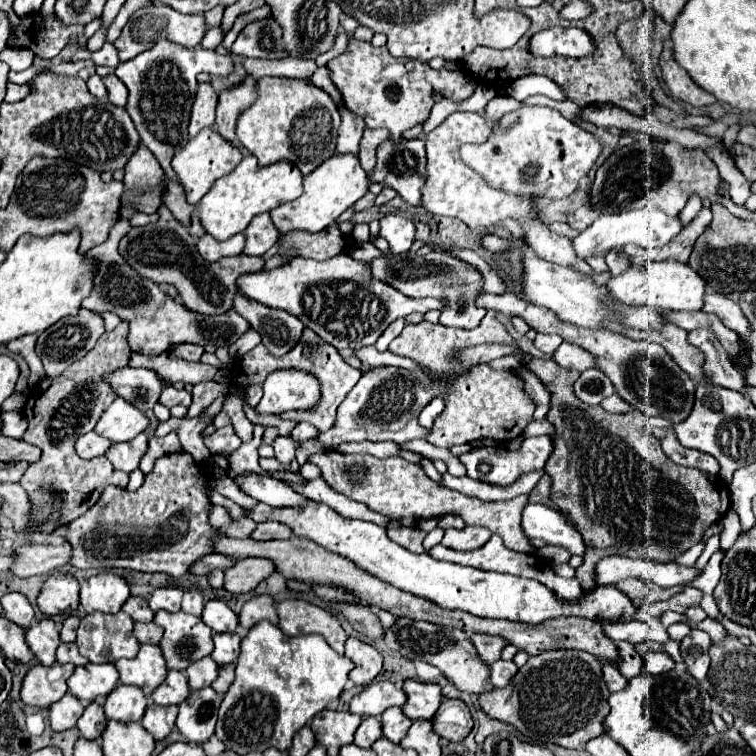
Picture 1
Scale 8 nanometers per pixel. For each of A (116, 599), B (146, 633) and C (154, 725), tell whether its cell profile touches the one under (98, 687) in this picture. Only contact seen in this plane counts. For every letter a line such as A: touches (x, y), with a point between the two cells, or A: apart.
A: apart
B: apart
C: apart

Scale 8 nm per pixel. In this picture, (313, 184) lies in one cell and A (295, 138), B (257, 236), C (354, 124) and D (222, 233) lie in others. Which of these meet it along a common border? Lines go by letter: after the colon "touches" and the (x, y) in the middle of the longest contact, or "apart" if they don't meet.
A: touches (320, 164)
B: touches (274, 223)
C: touches (346, 152)
D: touches (294, 199)

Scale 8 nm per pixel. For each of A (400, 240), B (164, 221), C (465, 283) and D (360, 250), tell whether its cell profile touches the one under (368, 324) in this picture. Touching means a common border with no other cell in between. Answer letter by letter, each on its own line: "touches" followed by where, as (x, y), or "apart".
A: apart
B: touches (245, 273)
C: touches (402, 292)
D: touches (356, 258)

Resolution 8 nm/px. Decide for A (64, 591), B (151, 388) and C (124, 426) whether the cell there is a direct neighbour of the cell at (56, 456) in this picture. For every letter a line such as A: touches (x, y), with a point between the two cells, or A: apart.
A: apart
B: touches (111, 383)
C: touches (104, 411)

